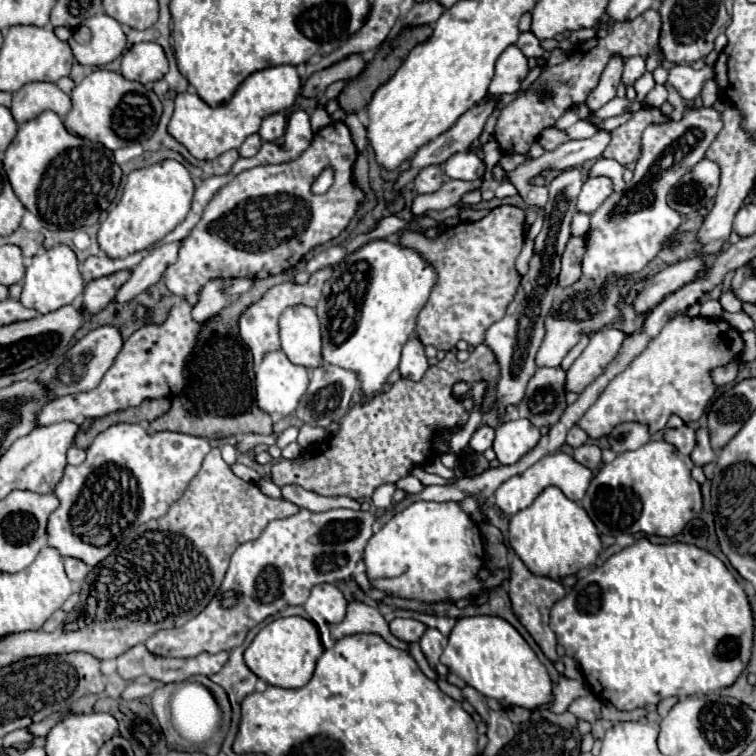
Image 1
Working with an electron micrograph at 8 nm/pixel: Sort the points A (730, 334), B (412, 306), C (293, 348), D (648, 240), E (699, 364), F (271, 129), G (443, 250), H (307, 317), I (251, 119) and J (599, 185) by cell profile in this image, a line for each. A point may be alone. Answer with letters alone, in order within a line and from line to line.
A E
B
C H
D
F
G
I
J

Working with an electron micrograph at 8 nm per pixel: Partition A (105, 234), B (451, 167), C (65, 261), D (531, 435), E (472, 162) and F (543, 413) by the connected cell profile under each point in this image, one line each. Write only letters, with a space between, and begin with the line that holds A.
A
B E
C
D
F

